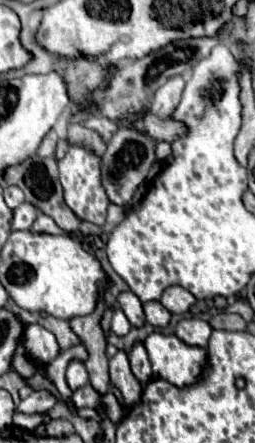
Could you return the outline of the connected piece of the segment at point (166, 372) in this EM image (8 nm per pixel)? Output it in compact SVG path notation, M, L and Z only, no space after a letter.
M153 332L145 340L153 374L177 388L193 386L207 368L207 348L189 346L175 334Z

